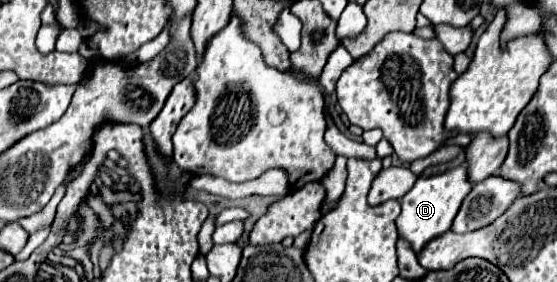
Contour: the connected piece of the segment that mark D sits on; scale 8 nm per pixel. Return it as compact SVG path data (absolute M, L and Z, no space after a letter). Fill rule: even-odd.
M468 163L440 173L432 177L418 177L414 187L402 197L402 213L396 219L398 233L412 245L414 251L420 251L430 239L446 233L452 227L452 221L464 201L464 197L472 191L472 183L468 179Z

